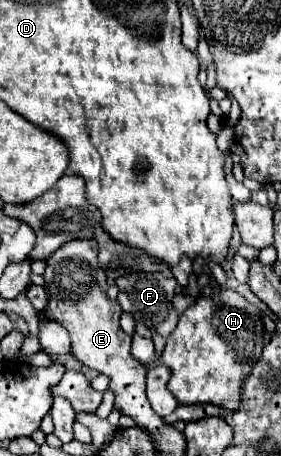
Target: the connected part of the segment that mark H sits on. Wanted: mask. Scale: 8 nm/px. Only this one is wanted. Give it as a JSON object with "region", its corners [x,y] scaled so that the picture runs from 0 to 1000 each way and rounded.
{"region":[[[779,634],[758,647],[715,647],[694,656],[680,673],[651,682],[637,695],[637,708],[609,739],[594,743],[580,787],[573,796],[601,805],[609,827],[594,840],[594,853],[623,866],[623,875],[644,888],[701,888],[701,884],[744,884],[772,888],[815,901],[843,901],[858,893],[858,857],[872,827],[893,822],[893,809],[907,792],[922,792],[936,770],[936,704],[922,682],[879,664],[843,638],[829,634]]]}

